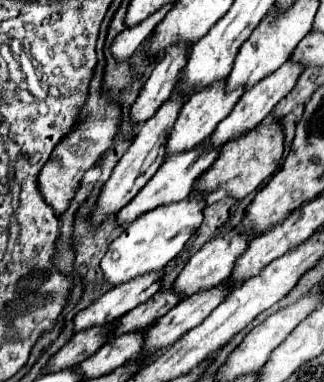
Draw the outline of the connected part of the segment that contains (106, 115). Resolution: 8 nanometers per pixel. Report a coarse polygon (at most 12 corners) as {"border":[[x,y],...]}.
{"border":[[101,70],[75,128],[53,148],[37,186],[55,214],[83,172],[111,146],[119,106],[101,94]]}

